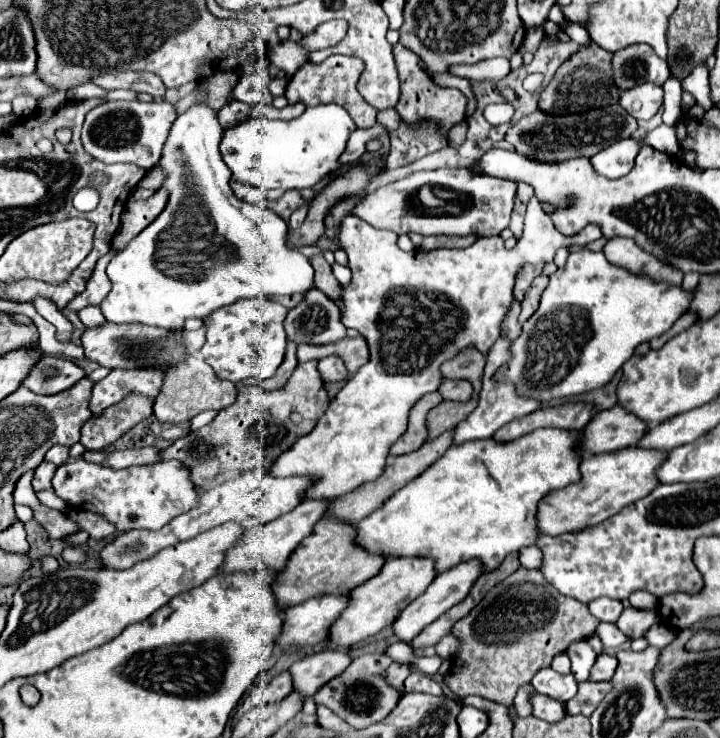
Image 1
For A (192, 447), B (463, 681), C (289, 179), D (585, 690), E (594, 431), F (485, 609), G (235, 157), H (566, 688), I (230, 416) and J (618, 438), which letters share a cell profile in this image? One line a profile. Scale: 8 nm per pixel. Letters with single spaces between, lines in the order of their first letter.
A I
B F
C G
D
E J
H

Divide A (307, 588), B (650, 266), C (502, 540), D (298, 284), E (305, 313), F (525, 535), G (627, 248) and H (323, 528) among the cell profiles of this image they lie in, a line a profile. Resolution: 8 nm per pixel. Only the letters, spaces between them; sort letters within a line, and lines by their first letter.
A H
B G
C F
D
E

